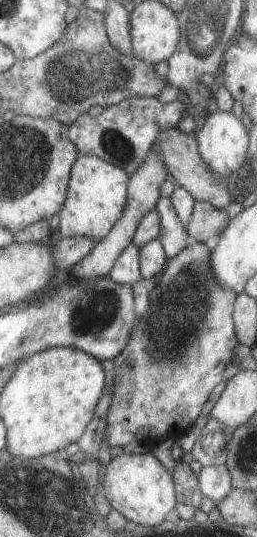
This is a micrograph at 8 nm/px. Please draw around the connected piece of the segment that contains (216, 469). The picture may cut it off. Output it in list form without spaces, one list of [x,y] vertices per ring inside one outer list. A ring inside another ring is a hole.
[[[213,465],[213,467],[203,467],[197,473],[199,481],[199,493],[207,499],[211,499],[215,505],[229,495],[231,487],[231,473],[225,465]]]

